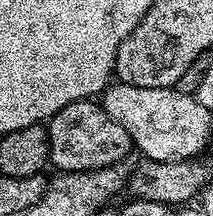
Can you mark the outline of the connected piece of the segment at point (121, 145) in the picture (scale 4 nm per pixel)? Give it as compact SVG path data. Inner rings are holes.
M80 99L55 113L47 123L49 129L49 163L57 166L58 172L98 171L122 162L128 151L134 150L133 139L119 125L111 121L100 104L89 99Z

